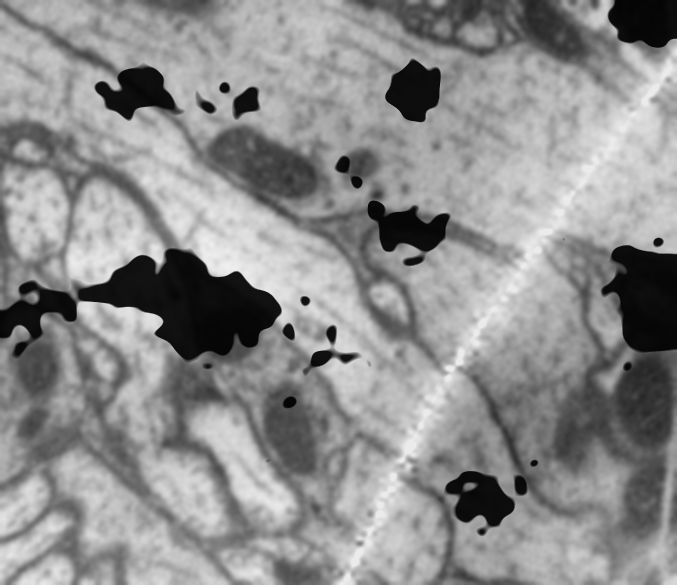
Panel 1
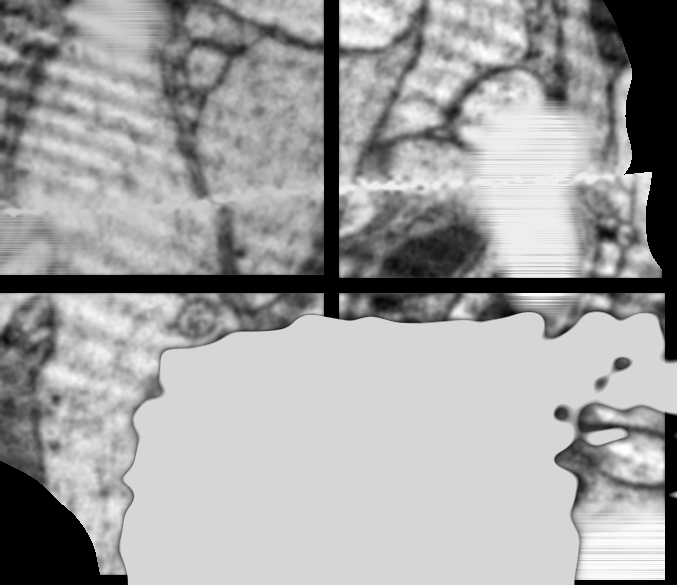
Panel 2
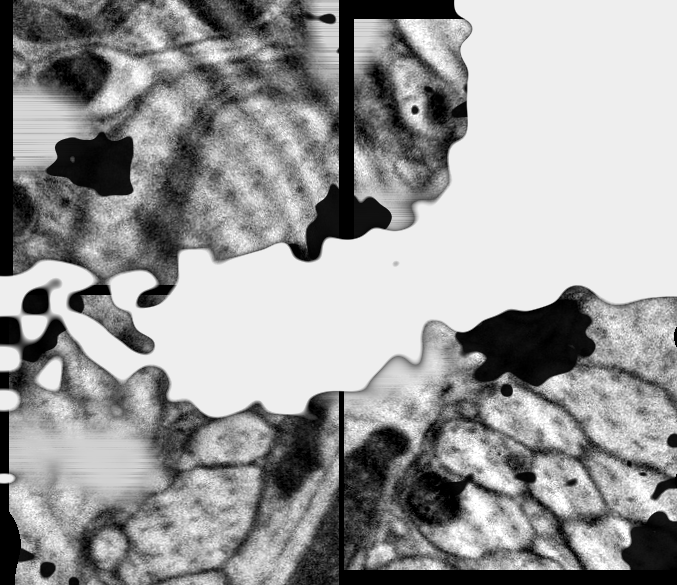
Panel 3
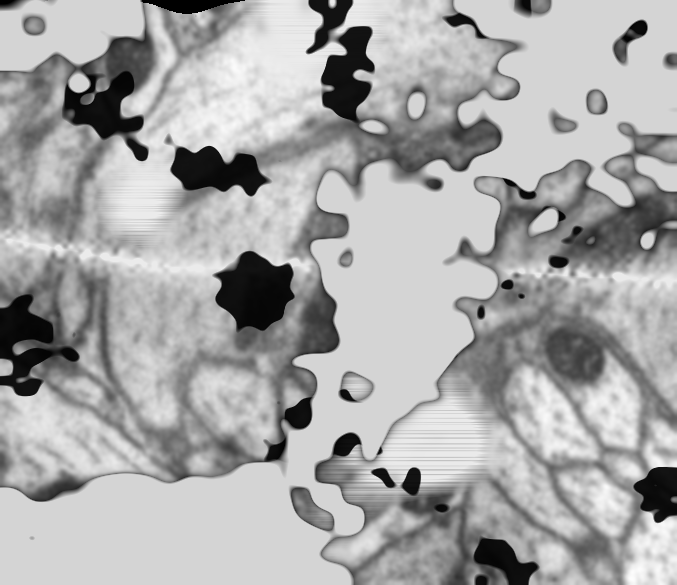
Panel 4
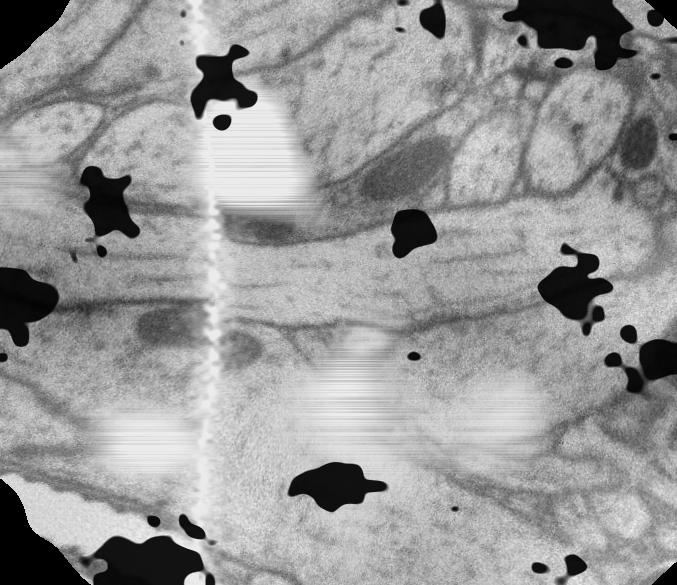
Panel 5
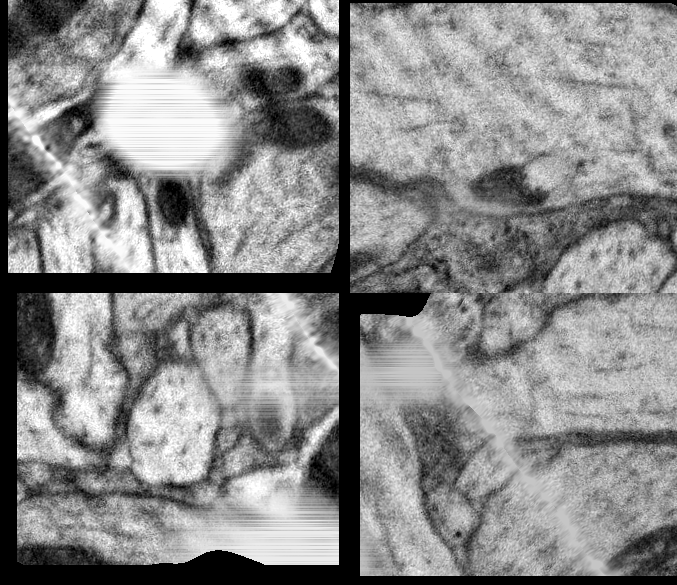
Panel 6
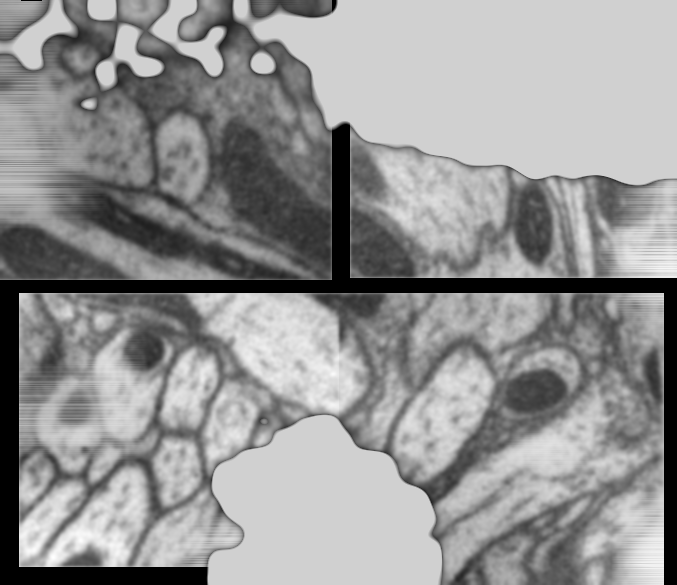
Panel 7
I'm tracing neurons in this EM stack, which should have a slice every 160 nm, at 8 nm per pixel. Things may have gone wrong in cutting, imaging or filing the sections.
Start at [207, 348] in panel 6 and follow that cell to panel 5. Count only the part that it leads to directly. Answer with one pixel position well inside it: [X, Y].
[486, 163]

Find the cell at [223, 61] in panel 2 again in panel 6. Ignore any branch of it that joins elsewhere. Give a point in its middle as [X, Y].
[483, 474]

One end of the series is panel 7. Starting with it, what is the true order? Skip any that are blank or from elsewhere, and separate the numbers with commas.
7, 3, 4, 6, 2, 1, 5

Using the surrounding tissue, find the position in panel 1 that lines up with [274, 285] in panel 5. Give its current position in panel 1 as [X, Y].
[282, 267]

